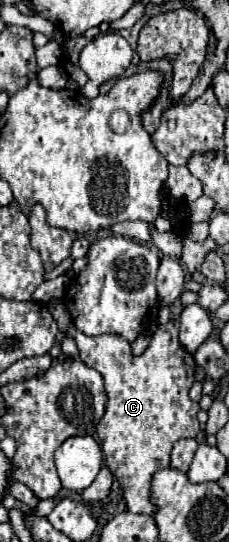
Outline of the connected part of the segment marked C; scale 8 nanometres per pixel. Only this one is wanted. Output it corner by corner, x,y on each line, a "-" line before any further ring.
63,302
47,306
59,328
67,330
77,342
81,360
91,364
105,380
105,416
97,424
105,466
121,484
129,512
153,516
157,512
157,506
151,502
153,474
171,464
171,450
177,440
195,438
201,430
197,420
199,404
189,398
189,390
195,382
195,360
179,342
179,320
159,326
143,356
133,356
131,344
117,334
85,336
73,328

